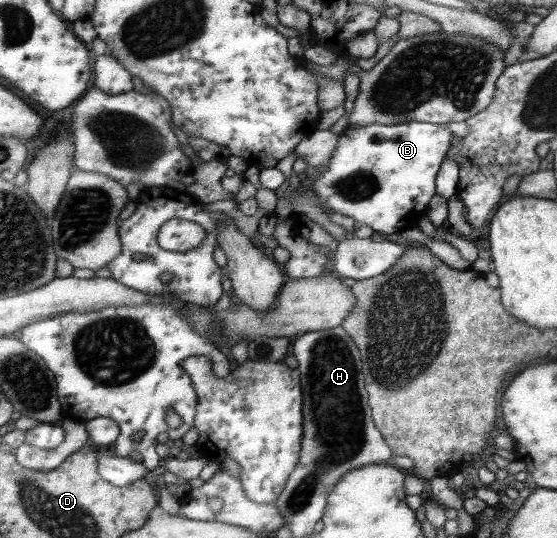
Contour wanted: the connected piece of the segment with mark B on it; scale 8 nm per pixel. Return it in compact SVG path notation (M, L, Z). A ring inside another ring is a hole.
M416 120L343 130L328 169L318 175L313 186L310 183L309 191L332 213L352 219L355 227L366 225L386 235L414 228L435 193L435 178L453 139L441 124Z

